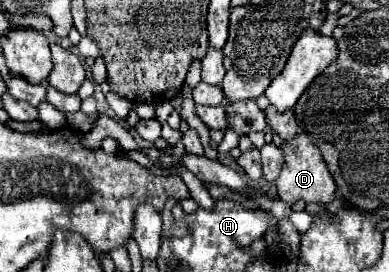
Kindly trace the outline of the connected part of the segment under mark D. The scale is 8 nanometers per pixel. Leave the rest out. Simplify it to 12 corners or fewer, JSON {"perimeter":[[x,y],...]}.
{"perimeter":[[306,134],[280,146],[280,200],[330,204],[336,184]]}

